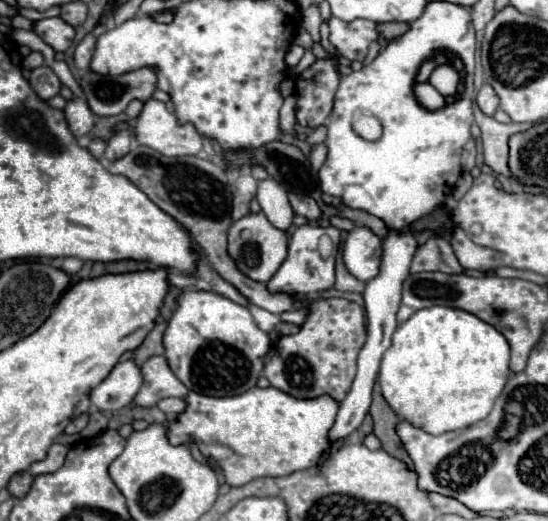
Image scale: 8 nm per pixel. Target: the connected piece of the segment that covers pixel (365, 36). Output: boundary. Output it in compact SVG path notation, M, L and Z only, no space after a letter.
M331 16L329 20L329 40L335 44L335 48L341 52L341 56L349 58L349 60L359 60L363 62L369 44L377 38L377 30L375 24L371 20L339 20L335 16Z

